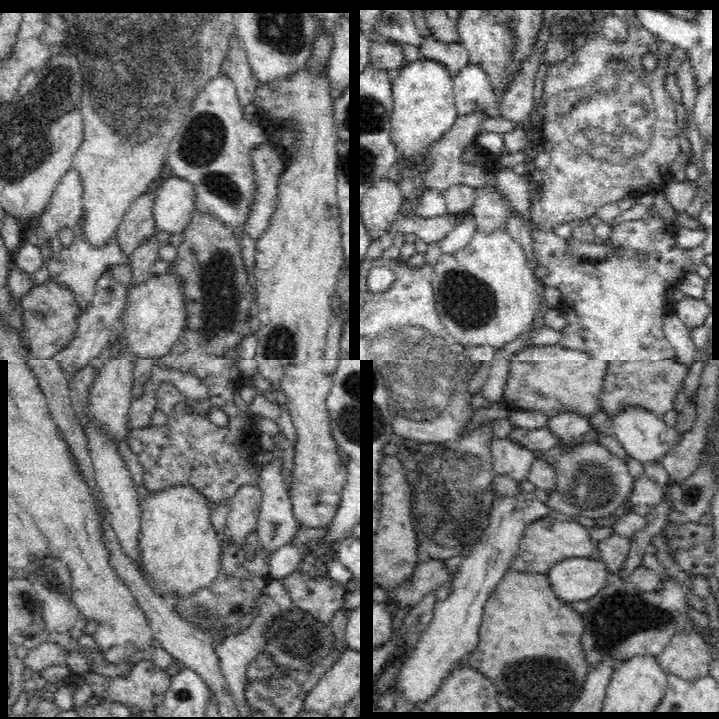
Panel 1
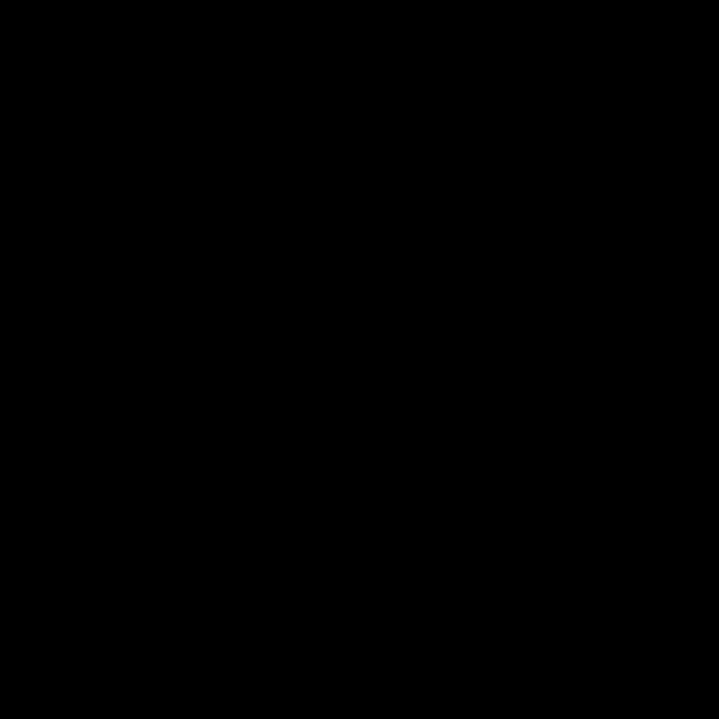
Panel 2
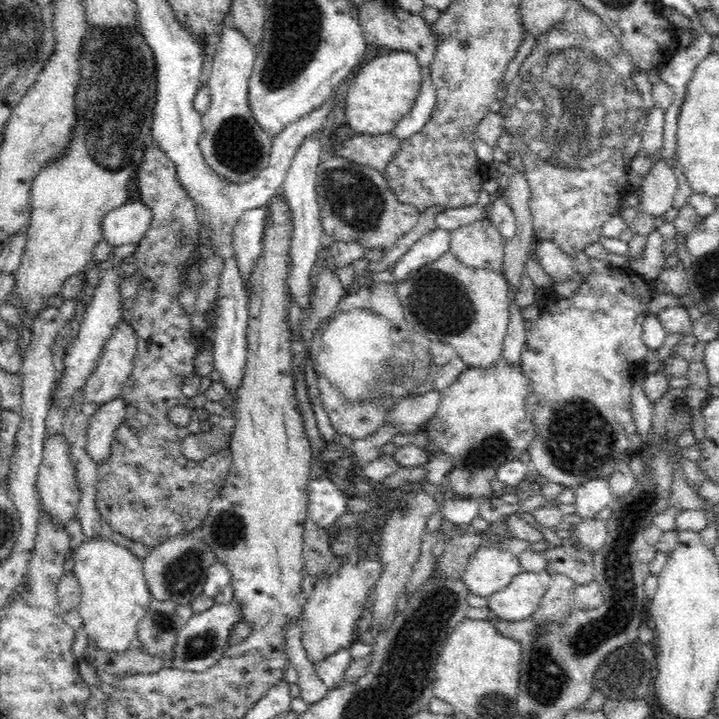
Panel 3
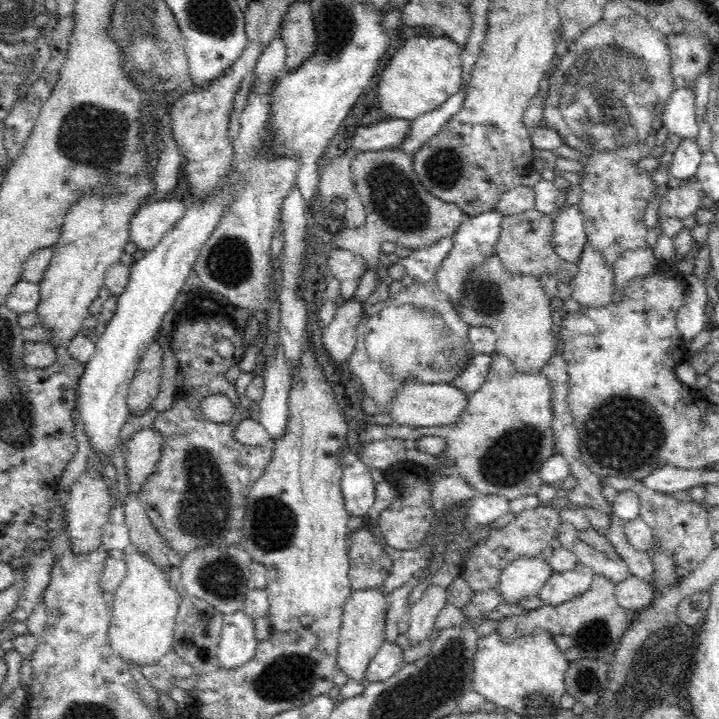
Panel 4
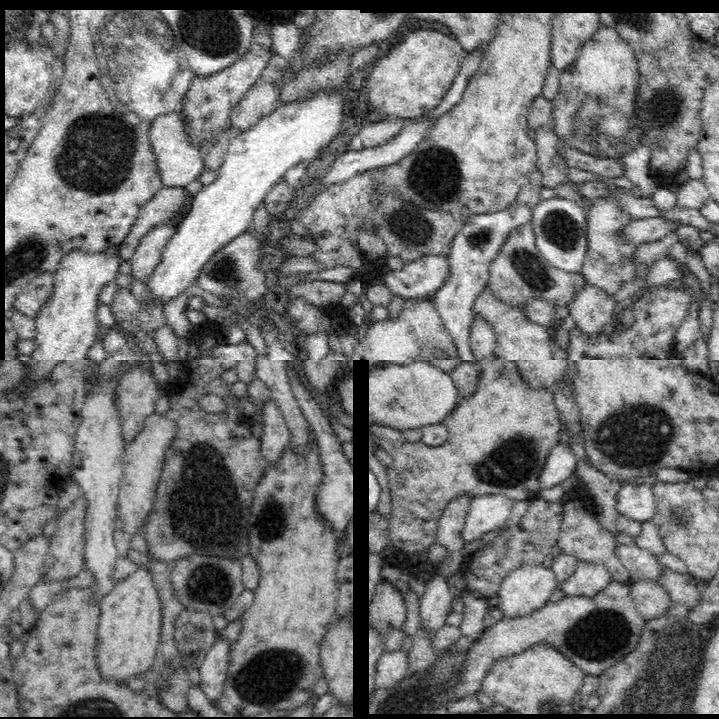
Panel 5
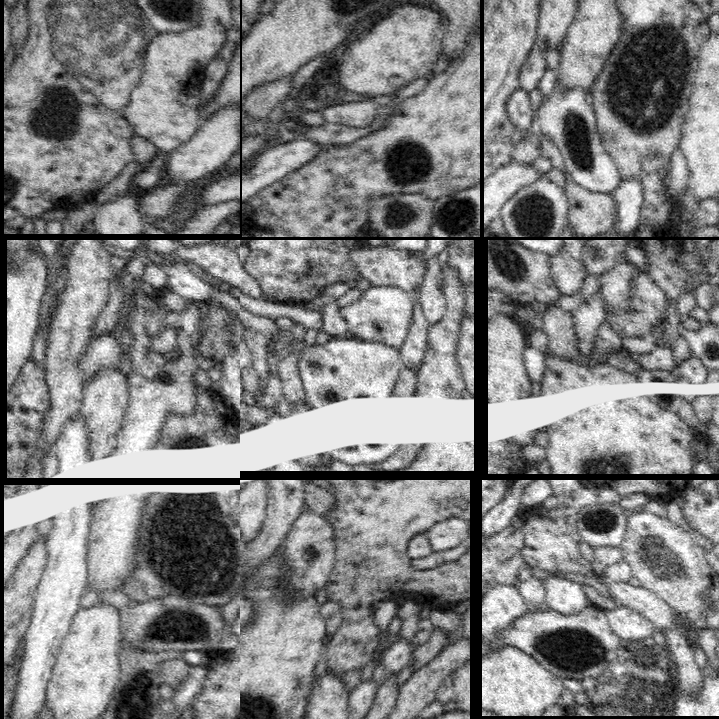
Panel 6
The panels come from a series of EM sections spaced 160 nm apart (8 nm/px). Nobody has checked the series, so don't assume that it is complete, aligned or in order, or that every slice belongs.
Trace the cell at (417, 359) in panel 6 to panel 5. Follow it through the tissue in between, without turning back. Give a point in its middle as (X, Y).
(477, 243)

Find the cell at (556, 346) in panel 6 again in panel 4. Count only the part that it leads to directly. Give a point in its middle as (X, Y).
(592, 288)

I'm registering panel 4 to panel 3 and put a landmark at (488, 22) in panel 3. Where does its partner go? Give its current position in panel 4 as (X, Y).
(528, 12)

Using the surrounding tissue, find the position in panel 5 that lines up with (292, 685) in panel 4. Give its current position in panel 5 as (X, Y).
(280, 680)

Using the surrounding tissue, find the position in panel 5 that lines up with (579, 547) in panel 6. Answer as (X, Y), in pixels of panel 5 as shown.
(609, 528)

